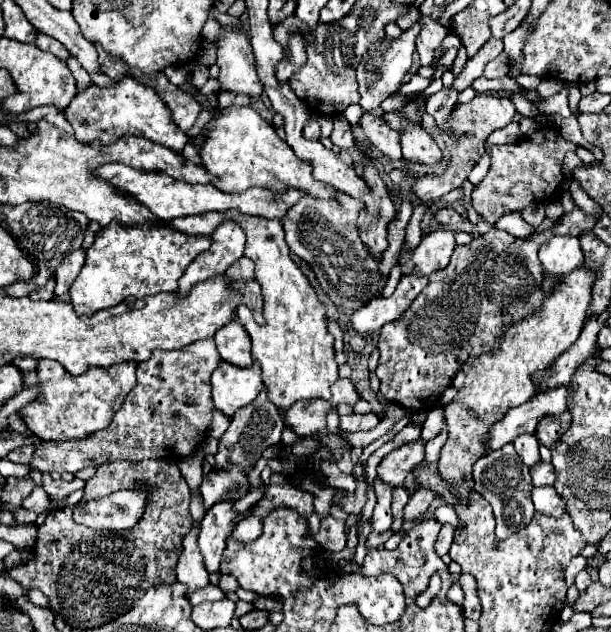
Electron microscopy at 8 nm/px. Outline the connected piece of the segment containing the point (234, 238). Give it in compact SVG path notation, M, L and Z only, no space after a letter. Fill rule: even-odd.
M232 219L222 221L214 229L210 249L198 255L190 263L188 271L180 277L178 295L184 297L190 291L190 287L194 287L196 283L226 273L226 269L244 255L244 243L246 243L246 235L242 227Z

